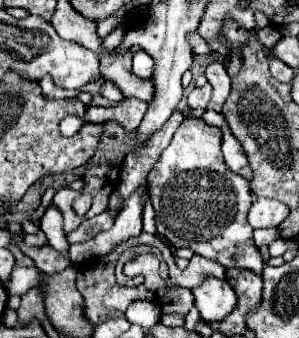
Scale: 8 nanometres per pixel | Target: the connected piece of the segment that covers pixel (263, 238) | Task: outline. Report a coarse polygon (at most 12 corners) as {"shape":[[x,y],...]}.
{"shape":[[255,230],[255,246],[271,244],[279,238],[279,230]]}

